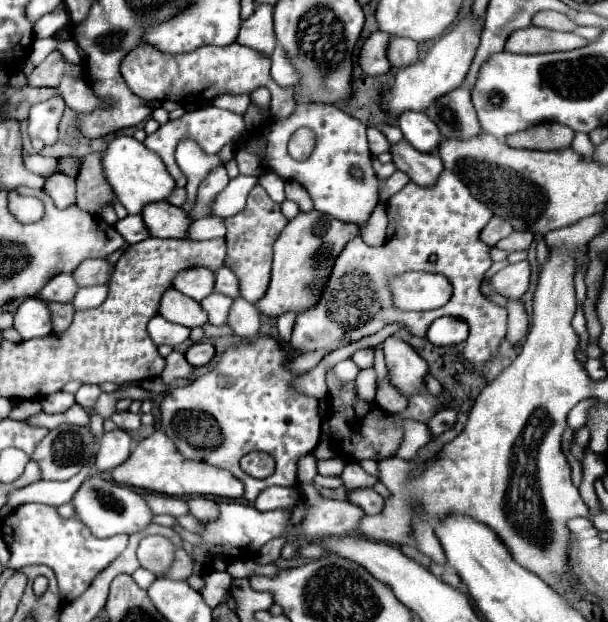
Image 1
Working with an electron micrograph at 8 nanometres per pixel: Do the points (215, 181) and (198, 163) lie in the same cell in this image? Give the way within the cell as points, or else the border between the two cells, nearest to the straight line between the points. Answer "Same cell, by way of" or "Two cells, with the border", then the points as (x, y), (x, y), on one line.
Two cells, with the border (189, 213), (195, 208), (198, 188), (200, 188), (202, 180), (206, 178), (210, 170), (213, 170), (216, 166), (222, 165)

